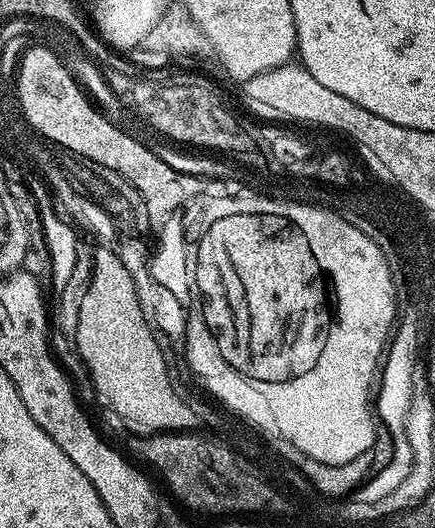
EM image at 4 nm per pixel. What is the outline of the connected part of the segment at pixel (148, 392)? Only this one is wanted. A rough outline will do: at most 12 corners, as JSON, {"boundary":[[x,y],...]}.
{"boundary":[[95,249],[77,357],[99,400],[146,432],[195,429],[136,284]]}

